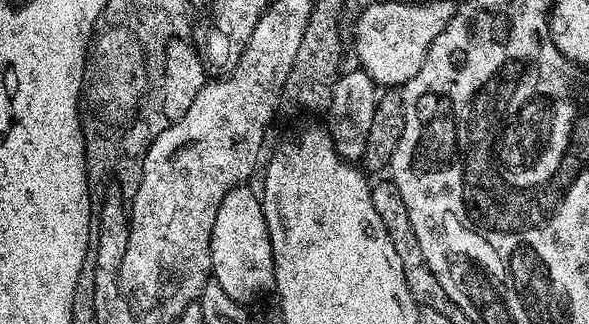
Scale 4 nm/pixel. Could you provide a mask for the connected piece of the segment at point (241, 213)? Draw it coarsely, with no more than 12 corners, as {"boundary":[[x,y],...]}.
{"boundary":[[240,185],[212,228],[212,278],[247,305],[274,288],[260,196]]}

